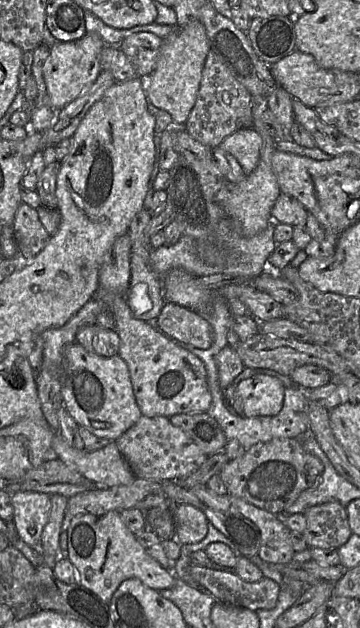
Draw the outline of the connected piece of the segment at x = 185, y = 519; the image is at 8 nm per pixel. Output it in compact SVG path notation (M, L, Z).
M189 504L174 505L174 539L181 544L198 543L208 532L209 520L204 512Z

